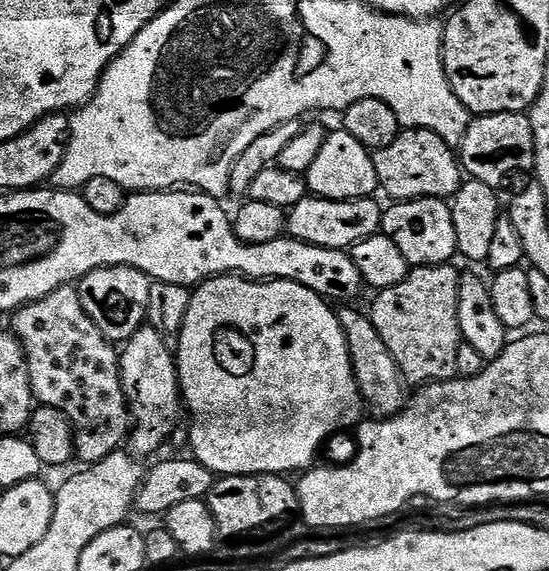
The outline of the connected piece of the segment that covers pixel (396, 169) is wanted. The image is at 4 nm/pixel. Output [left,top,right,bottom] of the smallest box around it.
[373,128,463,202]

